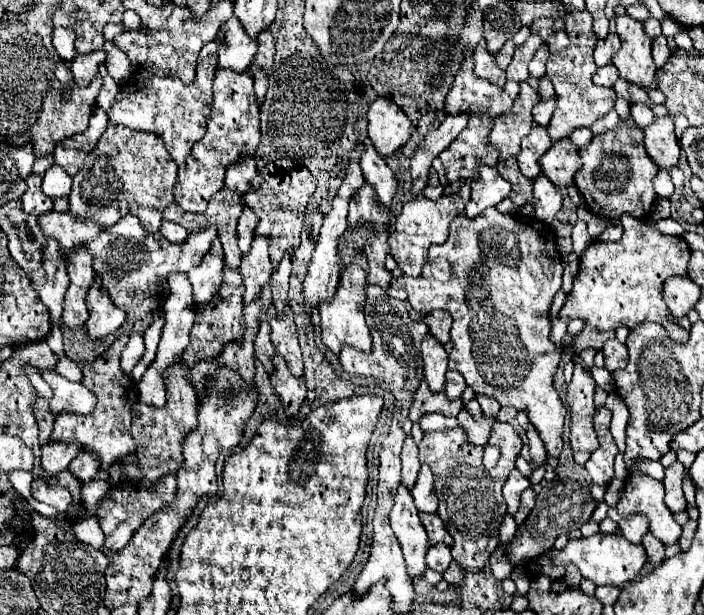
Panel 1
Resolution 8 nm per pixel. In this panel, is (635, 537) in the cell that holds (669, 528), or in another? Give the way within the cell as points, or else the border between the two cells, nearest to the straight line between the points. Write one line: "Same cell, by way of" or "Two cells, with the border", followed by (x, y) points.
Two cells, with the border (615, 507), (615, 511), (624, 520), (629, 520), (632, 516), (637, 515), (645, 516), (648, 521), (649, 531)

